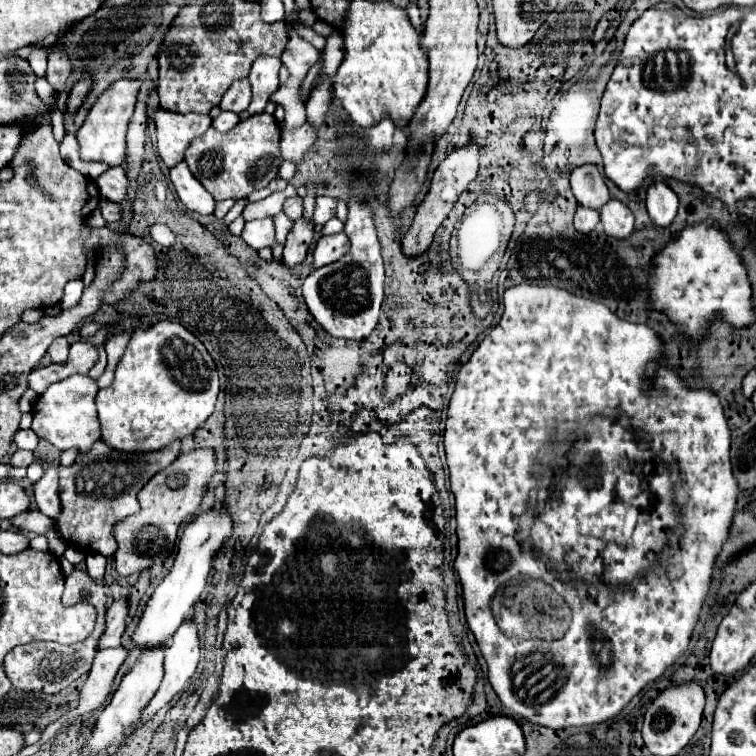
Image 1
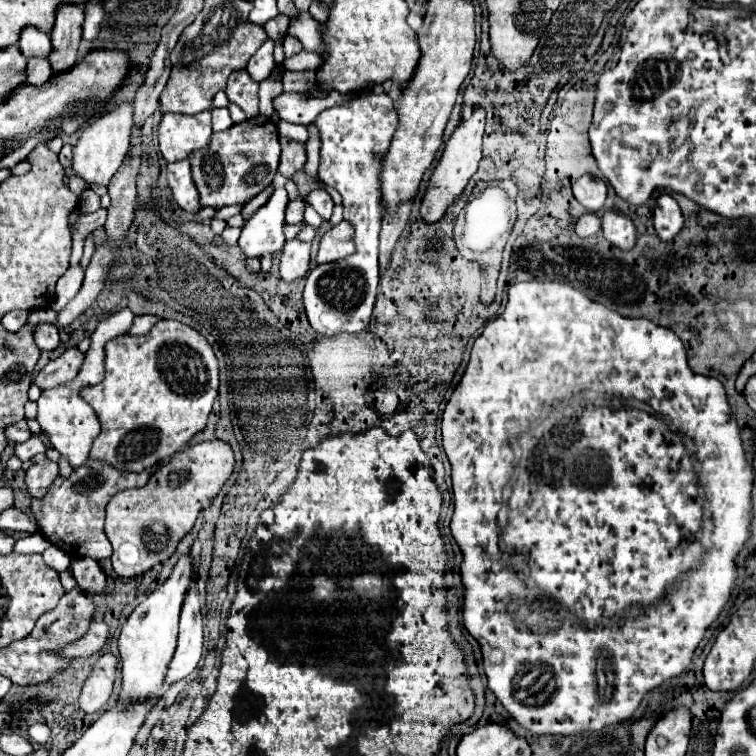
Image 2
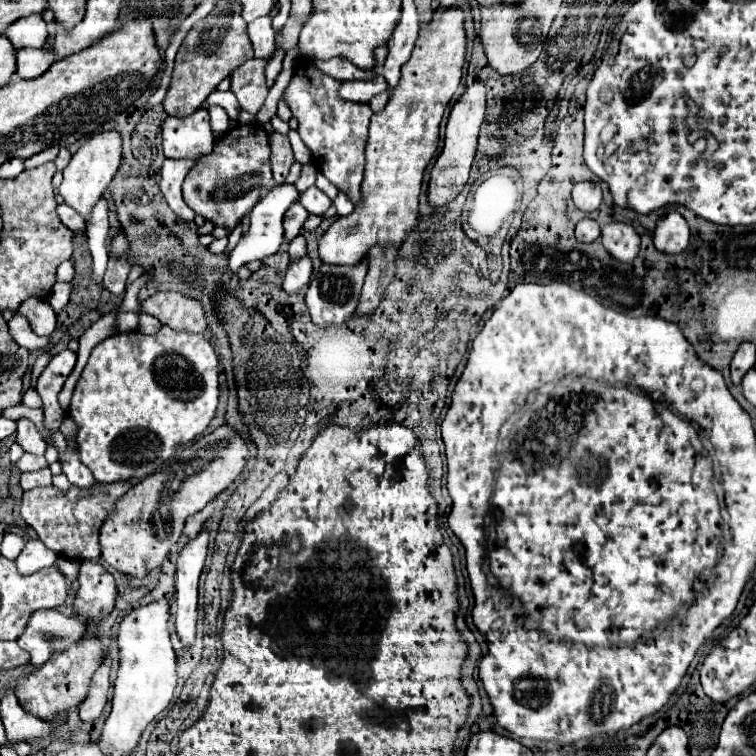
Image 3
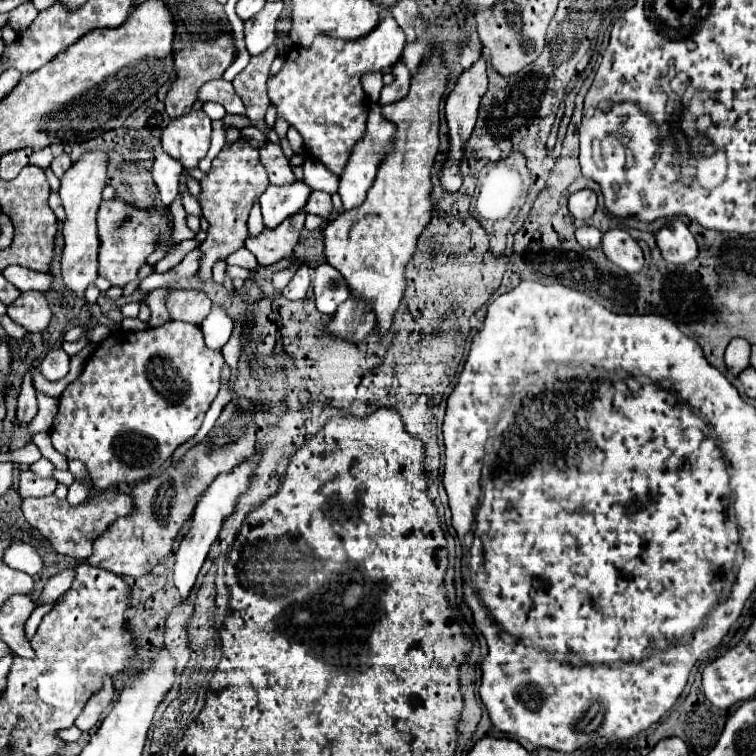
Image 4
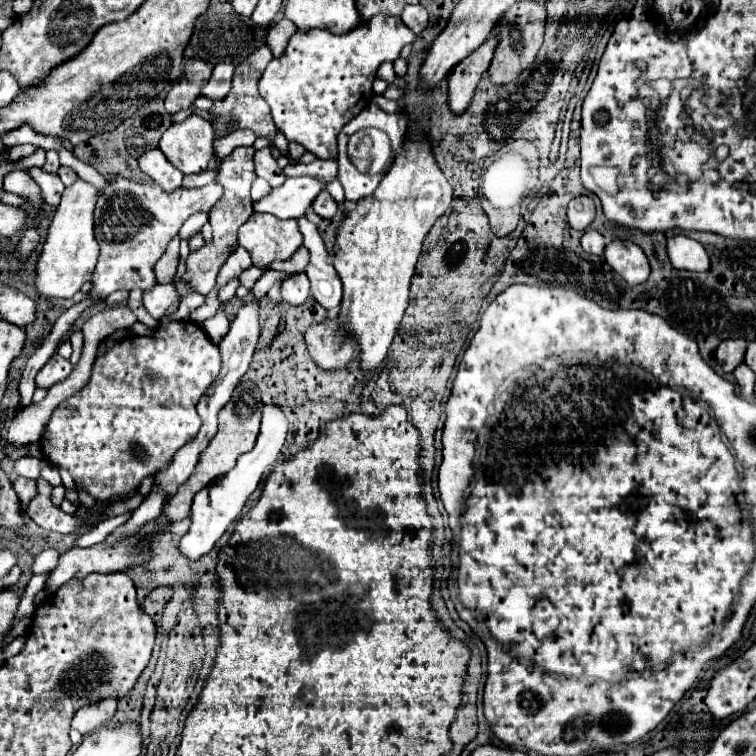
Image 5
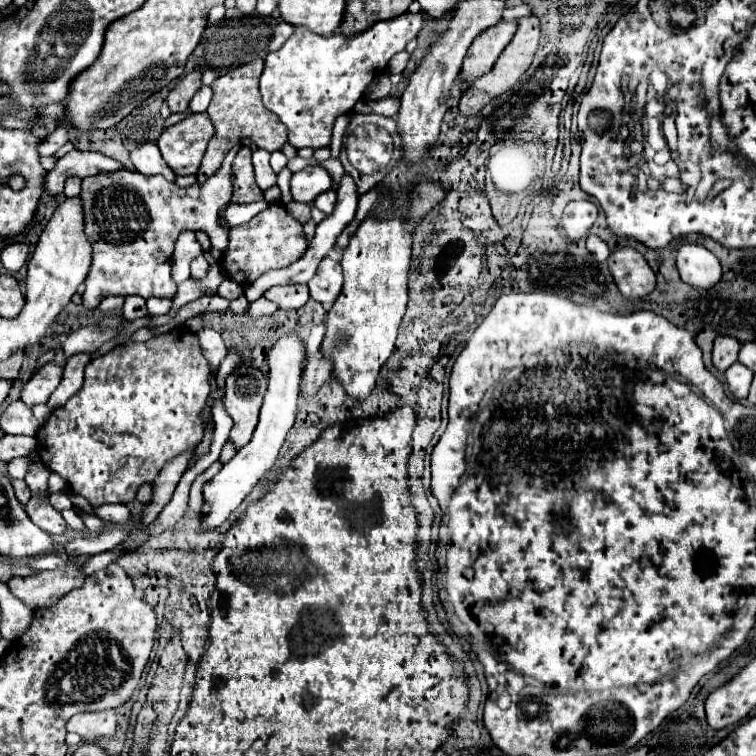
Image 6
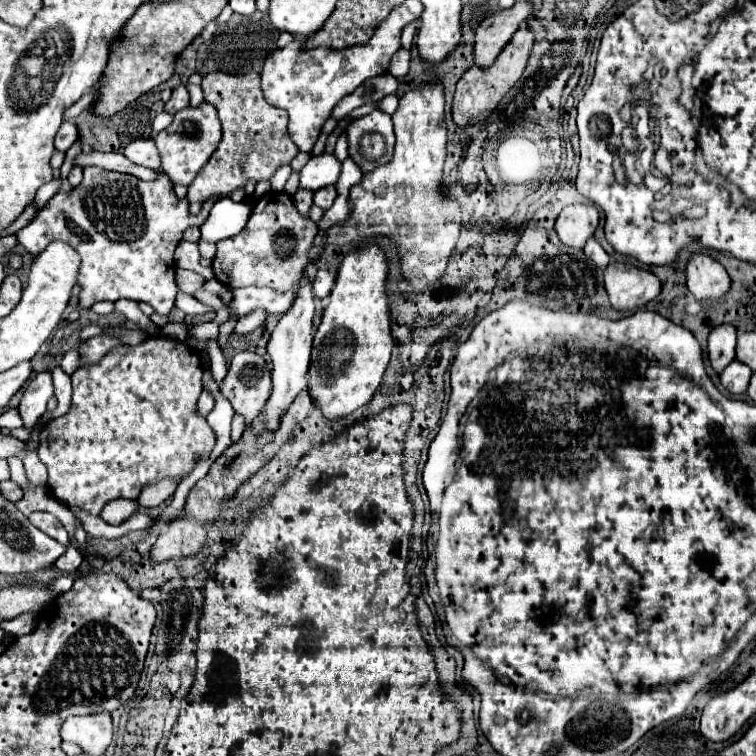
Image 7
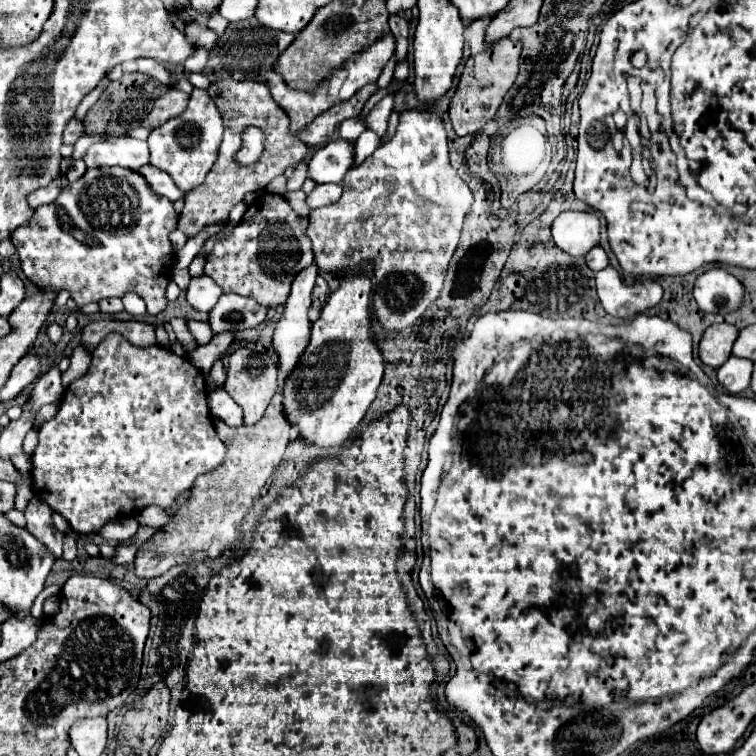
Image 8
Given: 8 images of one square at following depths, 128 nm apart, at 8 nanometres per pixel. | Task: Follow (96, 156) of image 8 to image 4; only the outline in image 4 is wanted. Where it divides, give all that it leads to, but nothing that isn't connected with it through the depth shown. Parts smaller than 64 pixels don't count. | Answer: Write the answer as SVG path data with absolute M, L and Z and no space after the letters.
M158 152L154 156L154 162L152 162L152 178L158 186L158 192L160 192L160 200L164 206L170 206L172 200L176 198L178 194L178 178L180 178L180 172L182 172L182 164L176 162L174 158L170 158L168 154L164 152Z

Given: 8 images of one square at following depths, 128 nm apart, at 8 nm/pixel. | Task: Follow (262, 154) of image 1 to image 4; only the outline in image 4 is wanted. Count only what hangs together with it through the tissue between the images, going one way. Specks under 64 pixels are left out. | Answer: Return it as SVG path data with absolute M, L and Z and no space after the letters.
M236 140L232 146L222 148L220 154L214 158L212 168L204 180L200 180L202 196L200 206L204 218L210 222L208 238L198 244L196 250L200 250L200 268L196 270L196 278L202 284L208 284L212 278L212 266L218 260L226 260L232 252L240 250L244 246L244 240L248 238L248 212L252 208L252 202L260 198L260 194L268 188L268 176L264 166L260 164L258 150L252 148L246 140Z

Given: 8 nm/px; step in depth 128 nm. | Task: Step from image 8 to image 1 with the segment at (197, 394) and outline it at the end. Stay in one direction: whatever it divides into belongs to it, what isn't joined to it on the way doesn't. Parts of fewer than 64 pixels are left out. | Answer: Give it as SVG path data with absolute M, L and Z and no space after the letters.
M162 320L148 328L136 328L116 366L114 382L96 394L102 440L126 454L156 452L194 434L208 420L214 412L218 388L212 356L180 322Z

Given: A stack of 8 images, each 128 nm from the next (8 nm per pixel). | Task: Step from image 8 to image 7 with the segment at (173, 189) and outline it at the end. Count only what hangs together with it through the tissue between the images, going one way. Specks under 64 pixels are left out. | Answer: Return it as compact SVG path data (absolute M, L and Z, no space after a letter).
M92 152L92 154L80 154L76 158L78 166L100 166L106 170L116 170L116 172L124 172L124 174L132 174L140 180L156 180L160 178L164 172L152 172L152 168L144 168L138 164L132 164L128 158L124 158L118 152Z

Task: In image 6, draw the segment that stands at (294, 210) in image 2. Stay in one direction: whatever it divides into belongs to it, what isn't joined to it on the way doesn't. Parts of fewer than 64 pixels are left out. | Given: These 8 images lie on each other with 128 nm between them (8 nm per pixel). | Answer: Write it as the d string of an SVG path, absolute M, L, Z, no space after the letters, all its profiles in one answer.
M270 202L268 208L258 212L248 224L230 230L228 248L224 252L224 260L220 260L220 266L226 278L232 278L240 286L246 286L270 270L294 264L304 256L306 246L308 238L302 230L302 224L292 218L282 202Z

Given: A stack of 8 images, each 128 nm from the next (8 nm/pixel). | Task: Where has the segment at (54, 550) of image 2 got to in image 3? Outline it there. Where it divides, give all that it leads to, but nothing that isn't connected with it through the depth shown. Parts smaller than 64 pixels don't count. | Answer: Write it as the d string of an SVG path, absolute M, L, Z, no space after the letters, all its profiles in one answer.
M28 540L14 562L20 574L34 574L44 566L52 566L56 560L58 560L58 554L46 548L40 540Z

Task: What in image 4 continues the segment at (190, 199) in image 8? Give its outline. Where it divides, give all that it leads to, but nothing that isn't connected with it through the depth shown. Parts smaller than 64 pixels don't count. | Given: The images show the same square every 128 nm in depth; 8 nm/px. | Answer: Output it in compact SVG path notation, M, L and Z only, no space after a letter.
M272 44L272 48L268 48L260 56L252 56L250 64L232 82L236 94L244 102L246 118L252 118L252 122L264 120L266 110L270 106L270 100L266 94L266 80L270 76L270 66L276 54L278 54L276 44Z

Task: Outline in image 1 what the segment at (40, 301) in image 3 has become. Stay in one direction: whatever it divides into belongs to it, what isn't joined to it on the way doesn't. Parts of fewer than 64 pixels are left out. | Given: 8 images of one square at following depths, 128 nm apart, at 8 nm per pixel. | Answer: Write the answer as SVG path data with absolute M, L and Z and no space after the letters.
M64 336L56 338L54 344L50 344L48 354L50 354L52 362L64 362L68 358L68 340Z

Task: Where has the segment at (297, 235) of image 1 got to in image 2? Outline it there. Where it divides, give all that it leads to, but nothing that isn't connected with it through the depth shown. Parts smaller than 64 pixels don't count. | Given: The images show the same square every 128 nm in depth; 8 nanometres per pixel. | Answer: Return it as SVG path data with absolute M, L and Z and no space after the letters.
M288 240L280 258L280 276L284 282L302 280L310 270L310 244Z

